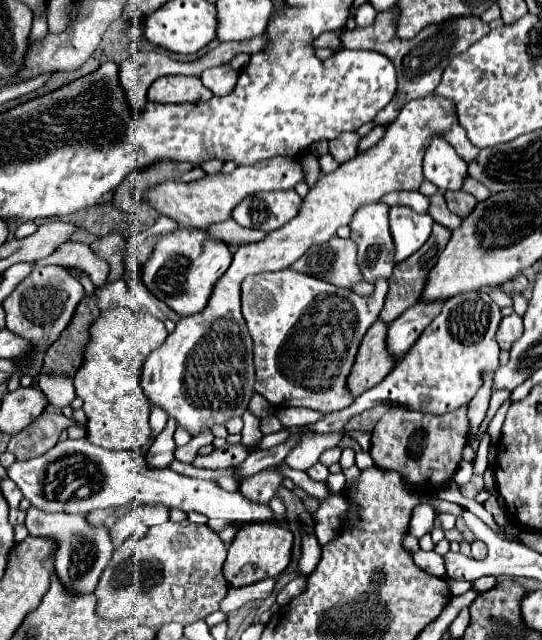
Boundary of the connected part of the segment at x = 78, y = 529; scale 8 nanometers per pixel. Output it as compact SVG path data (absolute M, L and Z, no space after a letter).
M28 509L24 525L32 537L46 537L56 543L54 569L68 589L76 593L92 593L96 589L96 583L114 551L108 529L90 525L86 515L80 513L46 513L42 509Z

